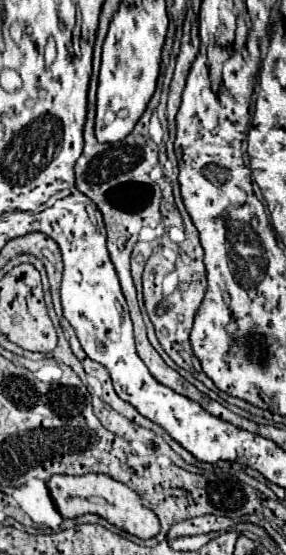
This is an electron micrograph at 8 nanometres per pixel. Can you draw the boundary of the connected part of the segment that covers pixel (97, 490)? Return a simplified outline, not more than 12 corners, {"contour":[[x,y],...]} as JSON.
{"contour":[[52,475],[62,517],[94,513],[140,539],[158,517],[128,485],[104,475]]}

